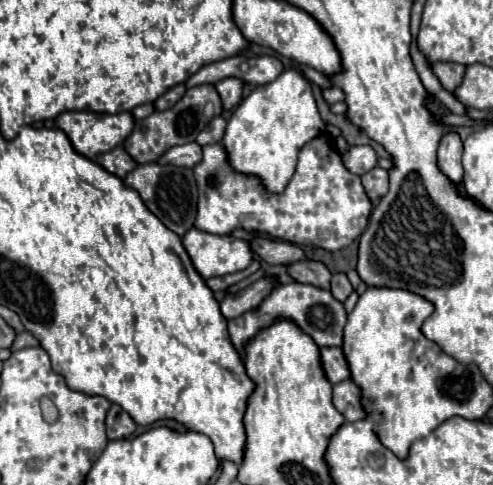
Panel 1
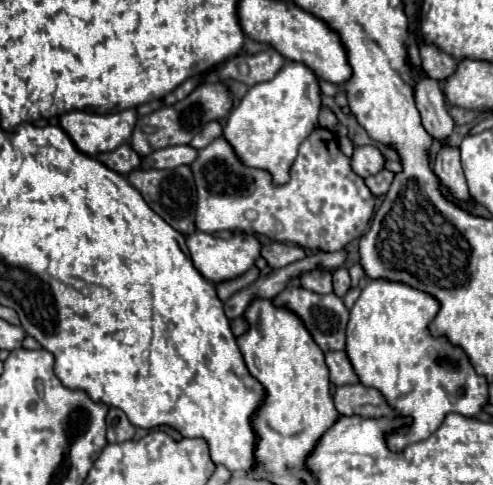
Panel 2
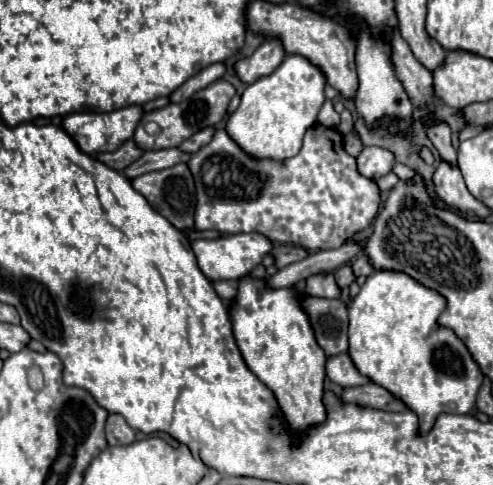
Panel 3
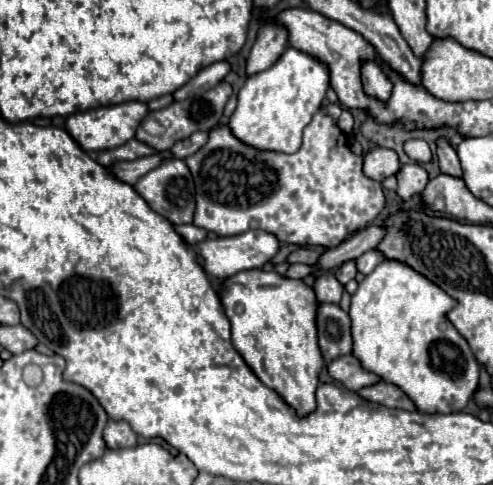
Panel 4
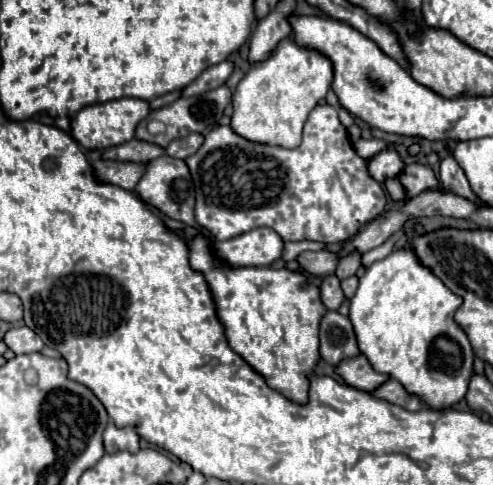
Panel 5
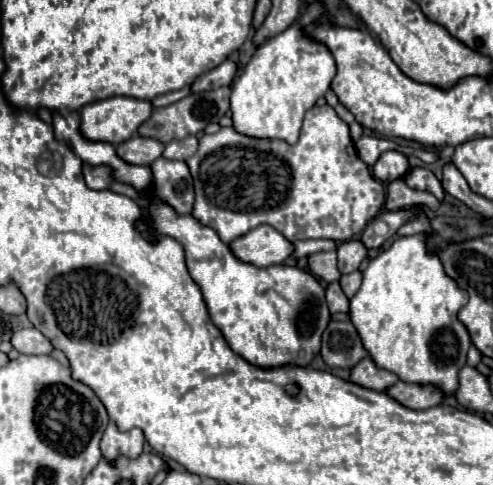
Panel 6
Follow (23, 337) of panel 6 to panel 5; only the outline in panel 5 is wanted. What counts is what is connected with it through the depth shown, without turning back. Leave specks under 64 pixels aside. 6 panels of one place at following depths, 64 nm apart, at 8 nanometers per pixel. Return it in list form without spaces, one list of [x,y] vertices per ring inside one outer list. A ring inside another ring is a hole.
[[[20,326],[20,328],[10,328],[4,334],[4,342],[6,346],[14,352],[14,354],[30,354],[30,352],[40,352],[44,342],[40,340],[40,336],[36,336],[36,332],[32,332],[28,326]]]

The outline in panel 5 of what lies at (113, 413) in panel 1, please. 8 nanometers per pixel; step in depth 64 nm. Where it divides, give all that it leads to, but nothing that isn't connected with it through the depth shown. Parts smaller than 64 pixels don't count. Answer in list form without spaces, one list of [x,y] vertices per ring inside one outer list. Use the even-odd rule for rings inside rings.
[[[110,422],[104,430],[104,448],[106,448],[106,452],[118,452],[118,450],[138,452],[140,450],[140,436],[130,426],[118,428]]]

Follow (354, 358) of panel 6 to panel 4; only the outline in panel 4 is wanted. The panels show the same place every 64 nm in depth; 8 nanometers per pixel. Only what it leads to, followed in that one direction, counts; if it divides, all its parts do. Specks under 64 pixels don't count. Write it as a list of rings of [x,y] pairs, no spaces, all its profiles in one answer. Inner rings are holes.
[[[322,302],[316,310],[316,326],[318,326],[318,342],[326,362],[352,352],[350,338],[350,318],[338,304]]]

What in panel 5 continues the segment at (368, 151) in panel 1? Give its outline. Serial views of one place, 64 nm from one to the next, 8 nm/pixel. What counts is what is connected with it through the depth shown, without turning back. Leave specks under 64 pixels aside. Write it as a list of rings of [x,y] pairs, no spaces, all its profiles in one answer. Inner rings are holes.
[[[392,148],[380,150],[376,156],[368,160],[368,174],[378,182],[396,178],[402,172],[402,168],[404,168],[404,162],[400,160],[398,152]]]

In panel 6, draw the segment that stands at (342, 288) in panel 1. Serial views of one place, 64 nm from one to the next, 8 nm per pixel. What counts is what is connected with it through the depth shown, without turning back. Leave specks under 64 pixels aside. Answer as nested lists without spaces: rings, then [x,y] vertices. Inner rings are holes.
[[[350,240],[338,248],[338,270],[340,274],[356,272],[360,262],[366,258],[366,248],[358,240]]]

